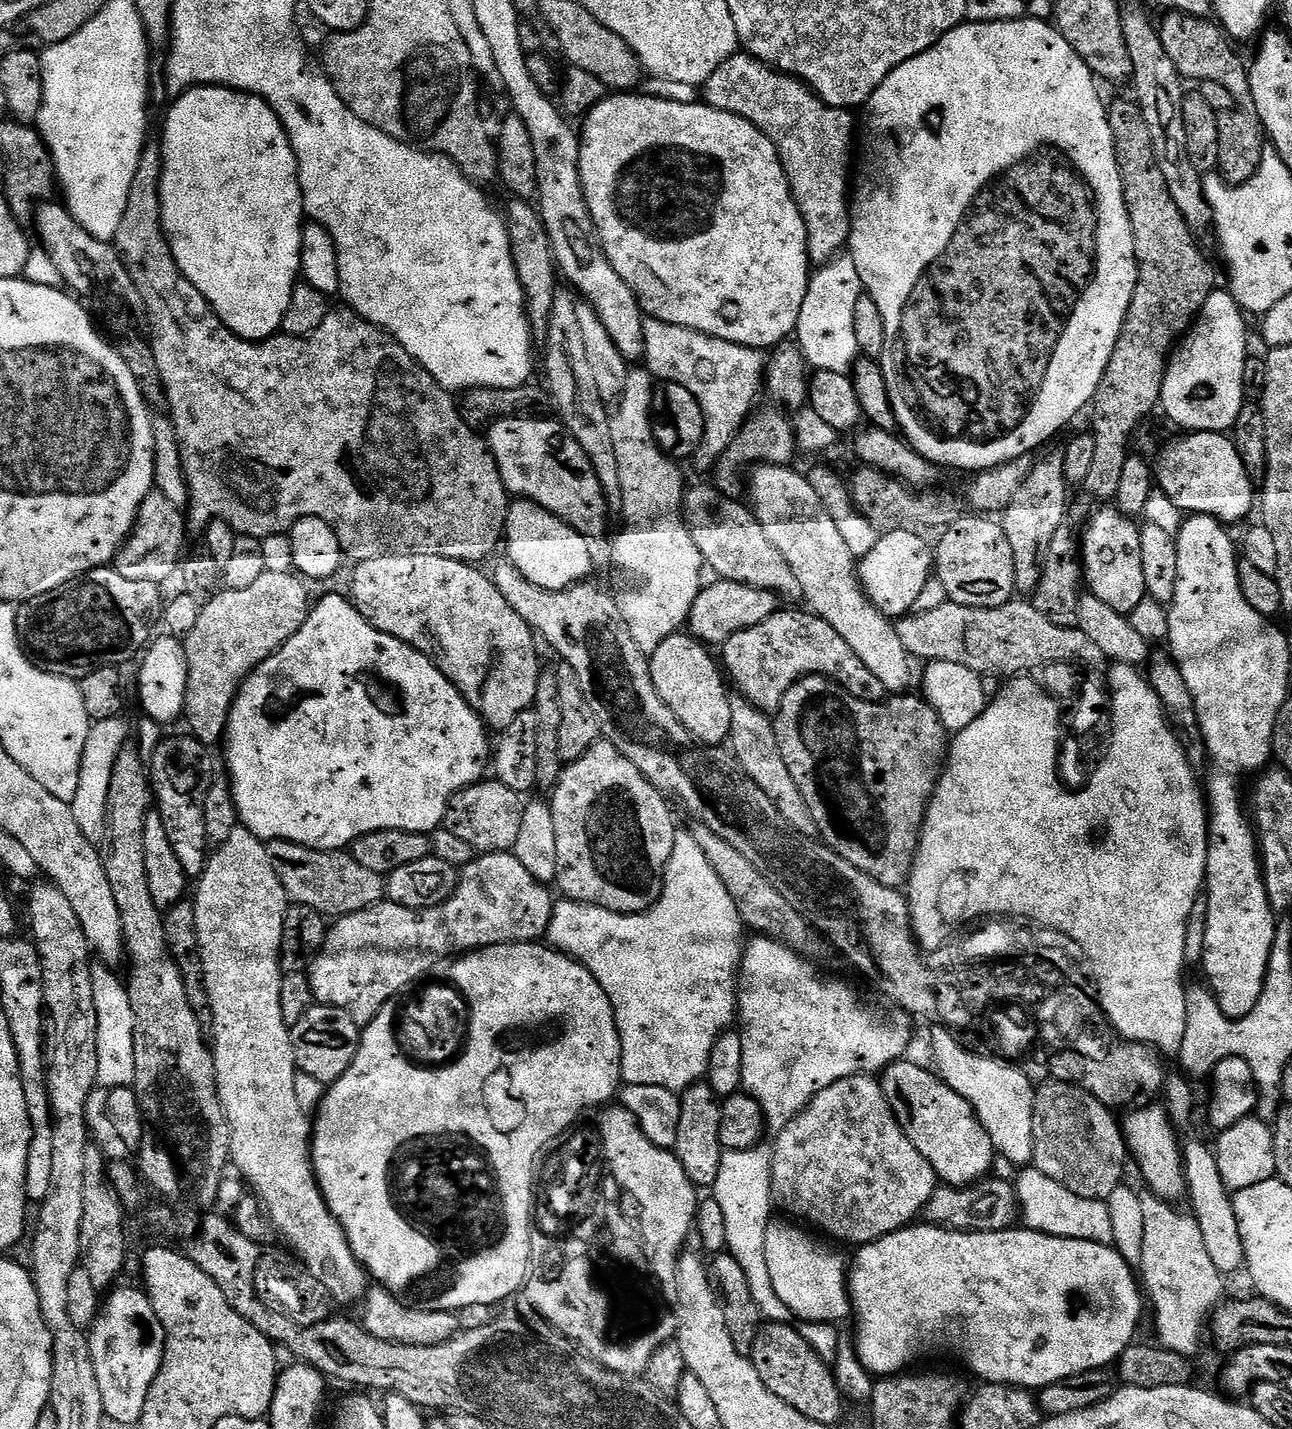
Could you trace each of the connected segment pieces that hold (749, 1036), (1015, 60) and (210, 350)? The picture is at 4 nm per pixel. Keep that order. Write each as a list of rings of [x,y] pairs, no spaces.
[[[680,830],[676,834],[676,845],[670,854],[670,862],[666,866],[664,875],[664,893],[649,912],[639,912],[638,914],[618,914],[605,908],[599,908],[593,904],[583,904],[577,900],[560,898],[555,901],[552,907],[552,921],[546,933],[546,940],[557,952],[562,952],[566,956],[571,956],[580,964],[592,971],[600,979],[602,990],[610,998],[610,1006],[614,1006],[614,1018],[620,1034],[620,1045],[622,1046],[622,1066],[620,1075],[625,1086],[620,1092],[621,1105],[628,1112],[634,1114],[639,1122],[640,1129],[659,1148],[675,1149],[678,1138],[679,1119],[681,1118],[680,1093],[684,1089],[691,1088],[693,1084],[701,1083],[708,1075],[708,1063],[711,1058],[711,1051],[714,1050],[715,1043],[718,1042],[724,1032],[733,1027],[736,1020],[736,979],[740,976],[740,1026],[738,1033],[742,1040],[742,1088],[749,1096],[753,1096],[762,1106],[764,1111],[764,1122],[769,1129],[779,1130],[785,1128],[802,1109],[804,1109],[814,1097],[826,1086],[834,1086],[842,1078],[850,1078],[861,1074],[880,1074],[885,1068],[889,1068],[895,1060],[903,1060],[909,1055],[908,1043],[912,1040],[912,1032],[908,1029],[909,1021],[904,1020],[883,1020],[876,1016],[872,1008],[867,1008],[860,1001],[860,996],[848,984],[843,984],[840,980],[823,980],[816,976],[816,972],[811,968],[809,961],[801,956],[799,952],[788,948],[784,944],[779,944],[777,940],[772,940],[768,936],[757,935],[756,940],[748,944],[748,949],[744,952],[744,932],[746,925],[744,917],[740,914],[740,908],[736,905],[736,899],[730,894],[728,887],[722,882],[722,878],[716,872],[716,867],[710,862],[710,858],[698,846],[698,842],[692,837],[691,831]]]
[[[1021,18],[1021,19],[1018,19],[1018,20],[1003,20],[1003,21],[1002,21],[1002,22],[994,22],[994,23],[993,23],[993,24],[978,24],[978,23],[975,23],[975,22],[965,22],[965,23],[962,23],[962,24],[960,24],[960,25],[958,25],[958,26],[957,26],[957,27],[956,27],[956,28],[955,28],[955,29],[954,29],[954,30],[950,30],[950,31],[949,31],[949,32],[947,32],[947,34],[946,34],[946,35],[945,35],[945,36],[943,36],[943,38],[942,38],[942,39],[940,39],[940,40],[939,40],[939,41],[938,41],[938,43],[937,43],[937,44],[936,44],[936,45],[935,45],[935,46],[933,46],[933,47],[932,47],[932,48],[931,48],[931,49],[930,49],[930,50],[926,50],[926,51],[925,51],[925,52],[923,52],[923,53],[922,53],[922,54],[918,54],[918,55],[917,55],[917,56],[915,56],[915,57],[914,57],[914,58],[910,58],[910,62],[902,62],[902,66],[898,66],[898,67],[897,67],[897,68],[896,68],[896,69],[894,69],[894,71],[892,71],[892,72],[891,72],[891,74],[890,74],[890,75],[889,75],[889,76],[888,76],[888,77],[886,77],[886,79],[884,79],[884,81],[883,81],[883,82],[882,82],[882,86],[878,86],[878,90],[874,90],[874,94],[873,94],[873,95],[872,95],[872,97],[870,97],[870,99],[868,99],[868,102],[867,102],[867,104],[865,104],[865,105],[863,105],[863,108],[862,108],[862,113],[863,113],[863,112],[864,112],[864,124],[863,124],[863,120],[862,120],[862,132],[863,132],[863,128],[864,128],[864,132],[865,132],[865,136],[864,136],[864,153],[862,153],[862,154],[861,154],[861,156],[860,156],[860,153],[859,153],[859,156],[858,156],[858,168],[859,168],[859,164],[860,164],[860,173],[858,173],[858,174],[857,174],[857,176],[856,176],[856,173],[855,173],[855,176],[854,176],[854,195],[853,195],[853,196],[852,196],[852,197],[851,197],[851,200],[850,200],[850,215],[851,215],[851,218],[852,218],[852,229],[851,229],[851,230],[850,230],[850,234],[849,234],[849,235],[848,235],[848,242],[847,242],[847,247],[848,247],[848,248],[849,248],[849,249],[850,249],[850,255],[851,255],[851,257],[852,257],[852,261],[853,261],[853,262],[854,262],[854,266],[858,266],[858,278],[862,278],[862,282],[863,282],[863,283],[864,283],[864,290],[865,290],[865,293],[866,293],[866,295],[867,295],[867,296],[869,296],[869,297],[870,297],[870,298],[874,298],[874,302],[878,302],[878,310],[882,310],[882,322],[886,322],[886,350],[882,350],[882,354],[881,354],[881,355],[880,355],[880,359],[879,359],[879,362],[880,362],[880,369],[881,369],[881,370],[882,370],[882,374],[883,374],[883,375],[884,375],[884,377],[885,377],[885,378],[886,378],[886,390],[887,390],[887,391],[888,391],[888,393],[889,393],[889,394],[890,394],[890,406],[894,406],[894,418],[898,418],[898,429],[899,429],[899,431],[900,431],[900,432],[901,432],[901,433],[902,433],[902,436],[903,436],[903,439],[905,439],[905,440],[907,440],[907,441],[908,441],[908,445],[909,445],[909,446],[910,446],[910,447],[911,447],[911,448],[912,448],[912,449],[913,449],[913,450],[914,450],[914,451],[915,451],[915,452],[917,452],[917,453],[918,453],[918,454],[919,454],[919,455],[920,455],[920,456],[921,456],[921,457],[922,457],[922,458],[926,458],[926,459],[927,459],[927,460],[928,460],[928,461],[929,461],[929,462],[931,462],[931,464],[935,464],[935,465],[937,465],[937,466],[939,466],[939,467],[940,467],[940,468],[941,468],[941,469],[944,469],[944,470],[947,470],[947,468],[961,468],[961,470],[962,470],[962,471],[964,471],[964,472],[968,472],[968,473],[967,473],[967,474],[975,474],[975,473],[977,473],[977,472],[984,472],[984,471],[985,471],[985,470],[987,470],[987,469],[988,469],[988,468],[997,468],[997,467],[998,467],[998,466],[1002,466],[1002,465],[1003,465],[1003,464],[1005,464],[1005,463],[1006,463],[1006,462],[1010,462],[1010,461],[1011,461],[1011,460],[1017,460],[1017,459],[1018,459],[1018,458],[1022,458],[1022,457],[1023,457],[1023,456],[1027,456],[1027,455],[1029,455],[1029,454],[1032,454],[1032,453],[1035,453],[1035,451],[1034,451],[1034,450],[1035,450],[1035,448],[1040,448],[1040,447],[1042,447],[1042,446],[1043,446],[1043,444],[1044,444],[1044,443],[1046,443],[1046,442],[1047,442],[1047,440],[1048,440],[1048,439],[1050,439],[1050,438],[1051,438],[1051,436],[1056,436],[1056,435],[1058,435],[1058,434],[1059,434],[1059,432],[1060,432],[1060,431],[1062,431],[1062,430],[1063,430],[1063,428],[1064,428],[1064,427],[1066,427],[1066,426],[1067,426],[1067,424],[1068,424],[1068,423],[1070,423],[1070,422],[1071,422],[1071,420],[1072,420],[1072,419],[1074,419],[1074,418],[1075,418],[1075,416],[1076,416],[1076,415],[1078,415],[1078,414],[1079,414],[1079,412],[1080,412],[1080,411],[1082,411],[1082,410],[1083,410],[1083,408],[1084,408],[1084,407],[1086,407],[1086,406],[1087,406],[1087,404],[1088,404],[1088,407],[1089,407],[1089,405],[1091,405],[1091,404],[1092,404],[1092,403],[1093,403],[1093,401],[1095,401],[1095,398],[1096,398],[1096,391],[1097,391],[1097,390],[1098,390],[1098,386],[1099,386],[1099,385],[1100,385],[1100,383],[1101,383],[1101,382],[1102,382],[1102,374],[1103,374],[1103,373],[1104,373],[1104,371],[1105,371],[1105,370],[1106,370],[1106,366],[1107,366],[1107,365],[1108,365],[1108,363],[1109,363],[1109,362],[1110,362],[1110,354],[1114,354],[1114,346],[1115,346],[1115,345],[1116,345],[1116,343],[1117,343],[1117,342],[1118,342],[1118,338],[1119,338],[1119,337],[1120,337],[1120,335],[1121,335],[1121,334],[1122,334],[1122,326],[1123,326],[1123,325],[1124,325],[1124,323],[1125,323],[1125,322],[1126,322],[1126,314],[1127,314],[1127,313],[1128,313],[1128,311],[1129,311],[1129,310],[1130,310],[1130,298],[1134,298],[1134,286],[1135,286],[1135,285],[1136,285],[1136,283],[1137,283],[1137,282],[1138,282],[1138,266],[1137,266],[1137,265],[1136,265],[1136,255],[1135,255],[1135,254],[1134,254],[1134,230],[1133,230],[1133,229],[1132,229],[1132,227],[1131,227],[1131,226],[1130,226],[1130,214],[1129,214],[1129,213],[1128,213],[1128,207],[1127,207],[1127,206],[1126,206],[1126,198],[1125,198],[1125,197],[1124,197],[1124,187],[1123,187],[1123,186],[1122,186],[1122,174],[1121,174],[1121,173],[1120,173],[1120,167],[1119,167],[1119,166],[1118,166],[1118,158],[1117,158],[1117,157],[1116,157],[1116,151],[1115,151],[1115,150],[1114,150],[1114,134],[1113,134],[1113,133],[1112,133],[1112,131],[1111,131],[1111,130],[1110,130],[1110,122],[1109,122],[1109,121],[1108,121],[1108,109],[1107,109],[1107,107],[1106,107],[1106,100],[1103,100],[1103,98],[1102,98],[1102,97],[1100,97],[1100,92],[1099,92],[1099,90],[1098,90],[1098,89],[1096,89],[1096,84],[1097,84],[1097,85],[1098,85],[1098,80],[1097,80],[1097,77],[1095,77],[1095,76],[1093,76],[1093,74],[1092,74],[1092,71],[1090,71],[1090,69],[1088,69],[1088,67],[1087,67],[1087,66],[1086,66],[1086,62],[1082,62],[1082,58],[1078,58],[1078,54],[1077,54],[1077,53],[1076,53],[1076,51],[1075,51],[1075,50],[1074,50],[1074,46],[1070,46],[1070,42],[1066,42],[1066,38],[1062,38],[1062,34],[1061,34],[1061,33],[1060,33],[1060,32],[1058,32],[1058,31],[1056,31],[1056,29],[1055,29],[1055,27],[1053,27],[1053,25],[1052,25],[1052,24],[1051,24],[1051,23],[1048,23],[1048,22],[1045,22],[1045,21],[1042,21],[1042,20],[1034,20],[1034,19],[1031,19],[1031,18]]]
[[[149,142],[144,145],[134,182],[130,182],[130,198],[126,198],[126,214],[118,226],[114,247],[119,252],[134,286],[138,288],[142,312],[148,315],[148,328],[152,331],[150,345],[162,386],[168,399],[166,416],[172,422],[177,438],[178,450],[182,458],[182,470],[188,487],[190,511],[186,520],[199,530],[207,529],[214,520],[226,522],[241,536],[278,536],[287,533],[302,518],[322,518],[334,534],[338,534],[340,549],[349,561],[359,562],[370,558],[386,558],[402,554],[434,554],[438,558],[450,558],[463,564],[483,565],[483,560],[491,561],[496,547],[501,547],[505,539],[504,527],[508,521],[510,494],[502,482],[498,462],[488,448],[488,441],[480,436],[475,427],[467,424],[460,413],[457,397],[443,388],[419,362],[391,334],[362,318],[347,306],[333,307],[326,314],[322,326],[308,336],[286,336],[277,334],[266,340],[242,340],[218,318],[218,314],[206,302],[206,298],[184,276],[172,269],[176,263],[172,251],[164,238],[164,227],[160,218],[160,179],[162,178],[162,158],[160,145]]]

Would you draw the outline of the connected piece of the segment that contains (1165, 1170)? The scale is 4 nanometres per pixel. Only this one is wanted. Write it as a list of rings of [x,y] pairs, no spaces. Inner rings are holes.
[[[1160,1102],[1149,1104],[1152,1104],[1149,1108],[1137,1107],[1132,1110],[1137,1112],[1129,1111],[1129,1116],[1123,1117],[1124,1143],[1128,1145],[1134,1164],[1136,1160],[1137,1166],[1140,1167],[1141,1178],[1152,1187],[1149,1188],[1151,1195],[1159,1196],[1161,1200],[1176,1202],[1179,1201],[1180,1195],[1183,1197],[1188,1191],[1187,1178],[1184,1176],[1182,1140],[1176,1137],[1178,1129],[1172,1124],[1165,1105]]]

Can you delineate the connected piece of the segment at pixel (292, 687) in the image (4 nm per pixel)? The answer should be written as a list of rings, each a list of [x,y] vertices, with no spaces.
[[[347,595],[324,596],[311,605],[306,622],[290,642],[276,651],[275,656],[266,658],[244,679],[244,685],[232,704],[226,743],[223,745],[224,756],[228,759],[227,779],[232,786],[232,797],[240,815],[240,823],[248,831],[253,832],[259,840],[289,840],[314,850],[338,852],[347,849],[352,843],[366,834],[374,834],[378,830],[406,830],[407,832],[423,832],[431,834],[441,827],[448,809],[450,798],[463,788],[478,784],[485,779],[490,768],[490,757],[494,752],[494,744],[490,739],[489,729],[480,715],[466,702],[459,690],[455,688],[418,650],[398,642],[390,634],[382,634],[357,610]]]

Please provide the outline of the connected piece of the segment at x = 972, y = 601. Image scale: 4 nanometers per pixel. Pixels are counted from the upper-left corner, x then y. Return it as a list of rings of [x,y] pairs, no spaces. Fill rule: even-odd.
[[[984,514],[957,515],[951,524],[943,529],[941,538],[934,544],[934,576],[946,586],[949,601],[971,608],[997,608],[1008,603],[1017,595],[1014,582],[1014,550],[1010,550],[1010,541],[999,519]]]

